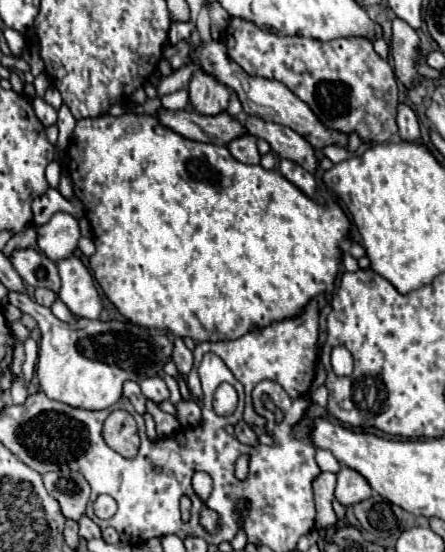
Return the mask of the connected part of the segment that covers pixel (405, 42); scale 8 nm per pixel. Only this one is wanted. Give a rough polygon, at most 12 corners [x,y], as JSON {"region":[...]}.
{"region":[[393,20],[395,76],[409,88],[419,78],[419,36]]}

